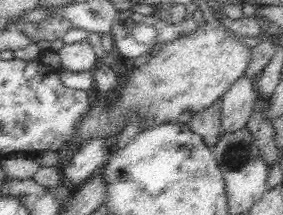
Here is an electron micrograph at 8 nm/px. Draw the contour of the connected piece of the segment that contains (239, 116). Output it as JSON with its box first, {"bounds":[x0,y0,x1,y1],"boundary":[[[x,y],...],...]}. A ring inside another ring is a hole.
{"bounds":[220,77,260,134],"boundary":[[[240,77],[220,98],[220,134],[246,127],[247,120],[260,98],[254,80],[255,77]]]}

